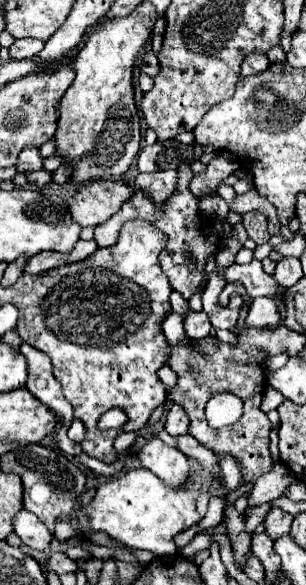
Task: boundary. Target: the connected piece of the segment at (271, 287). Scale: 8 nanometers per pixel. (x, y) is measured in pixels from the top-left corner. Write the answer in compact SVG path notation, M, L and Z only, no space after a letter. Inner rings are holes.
M252 260L248 264L232 264L230 268L226 268L226 280L238 280L244 284L248 296L252 298L260 298L260 296L266 296L266 298L274 298L278 300L278 312L280 312L280 318L284 320L286 318L286 304L284 304L284 294L278 290L278 284L276 280L266 274L262 270L262 262L260 260Z

